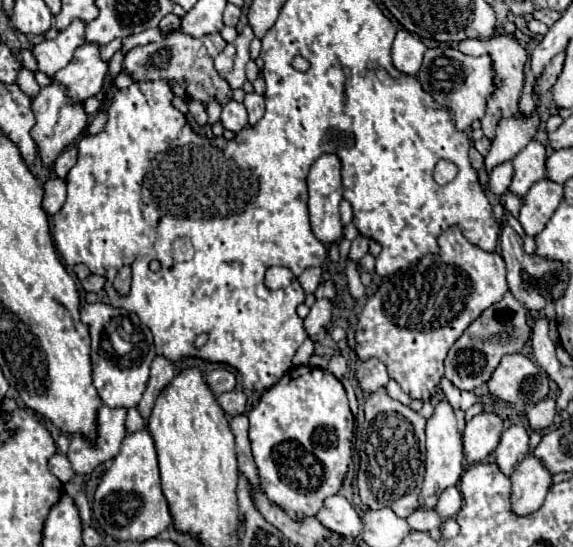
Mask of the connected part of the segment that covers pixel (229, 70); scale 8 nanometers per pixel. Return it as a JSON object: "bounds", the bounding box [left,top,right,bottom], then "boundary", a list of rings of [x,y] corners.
{"bounds":[214,26,254,90],"boundary":[[[246,26],[238,38],[234,42],[230,42],[214,60],[214,66],[216,66],[216,72],[230,84],[232,90],[240,88],[246,80],[246,74],[244,74],[244,66],[248,64],[250,60],[250,54],[248,54],[248,46],[254,38],[254,32],[250,26]]]}

